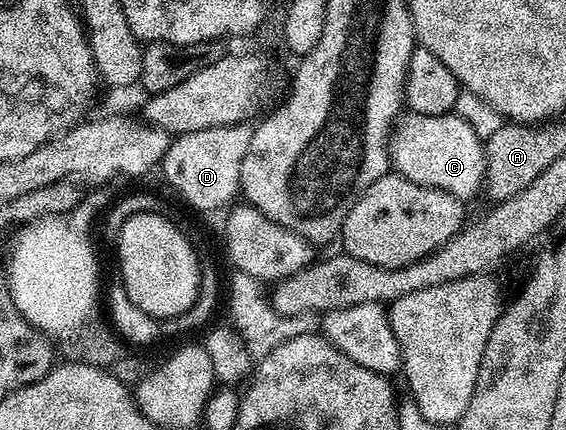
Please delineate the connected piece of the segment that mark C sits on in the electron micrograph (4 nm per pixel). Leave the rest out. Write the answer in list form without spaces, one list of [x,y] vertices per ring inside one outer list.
[[[454,111],[444,116],[404,115],[391,129],[389,164],[409,182],[436,188],[464,202],[470,202],[478,192],[480,195],[487,179],[484,141]]]

